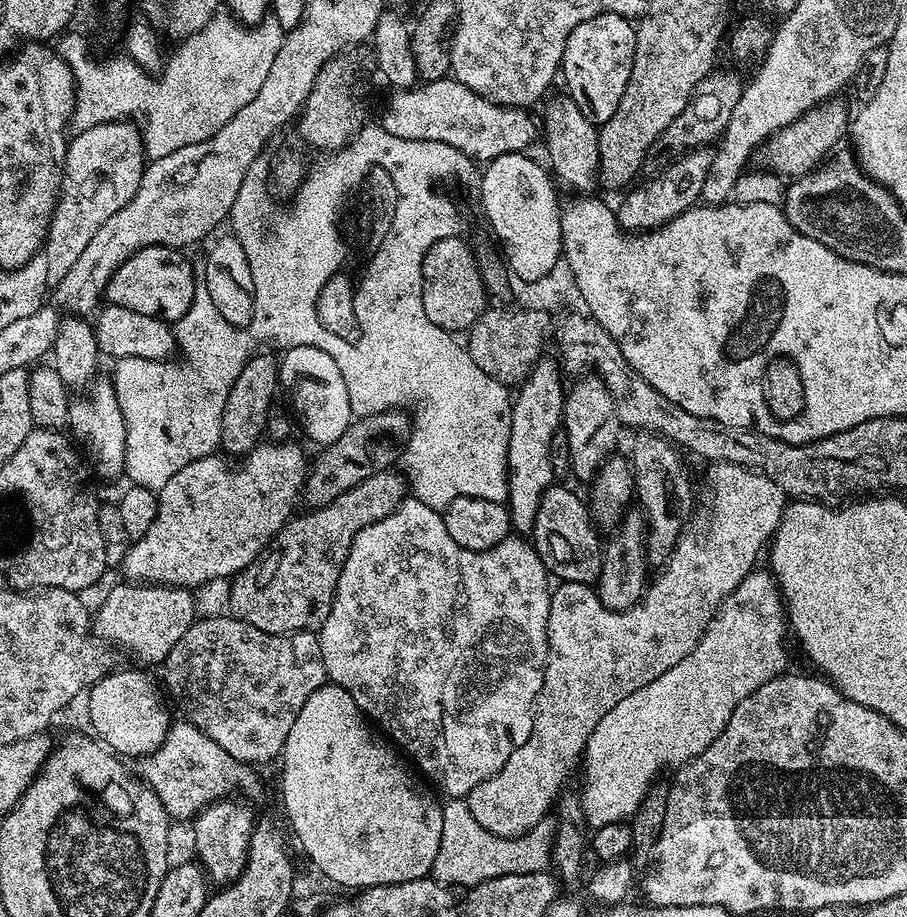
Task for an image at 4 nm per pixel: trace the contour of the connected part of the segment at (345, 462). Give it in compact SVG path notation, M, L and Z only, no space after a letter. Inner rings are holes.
M404 410L391 412L379 412L373 416L362 416L353 419L351 426L334 442L323 445L320 452L311 461L308 478L302 489L303 495L308 495L309 509L321 508L338 494L346 494L354 486L366 482L379 472L387 472L399 461L404 445L408 442L408 436L412 432L412 421L409 413Z

